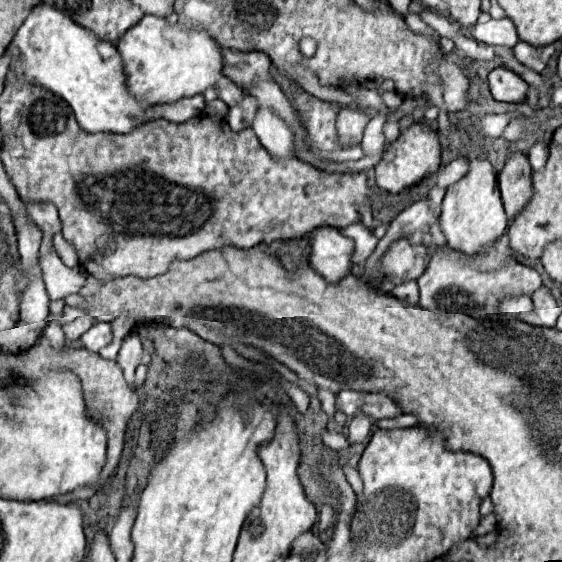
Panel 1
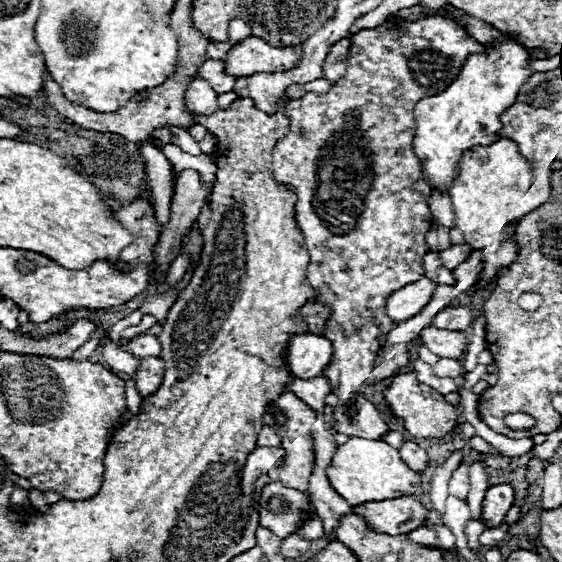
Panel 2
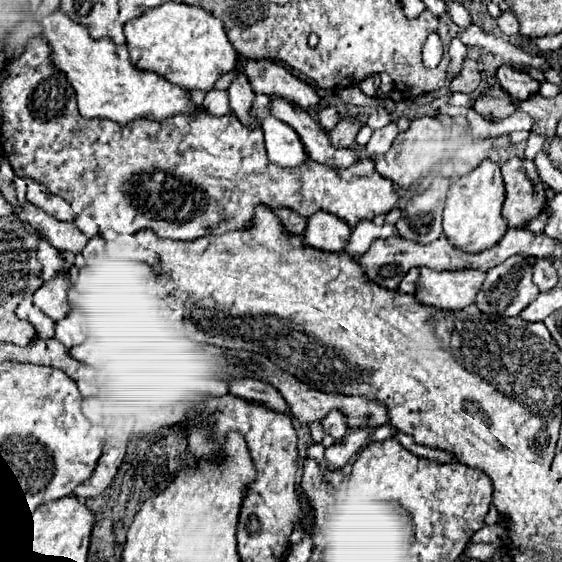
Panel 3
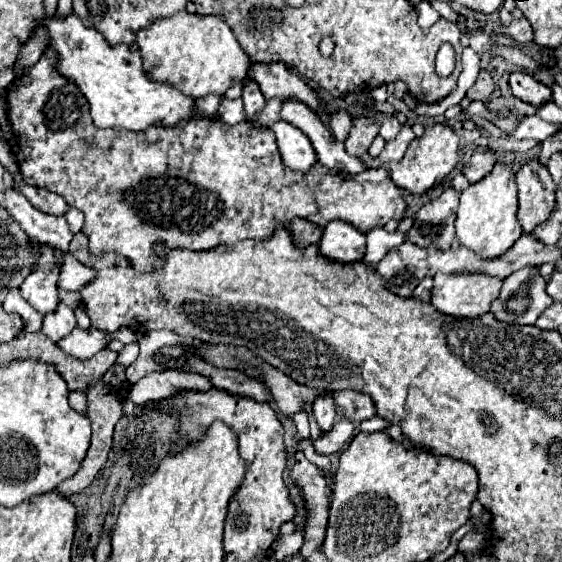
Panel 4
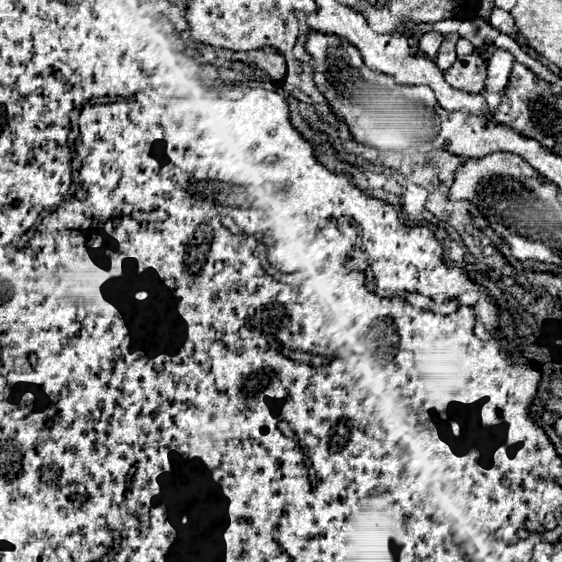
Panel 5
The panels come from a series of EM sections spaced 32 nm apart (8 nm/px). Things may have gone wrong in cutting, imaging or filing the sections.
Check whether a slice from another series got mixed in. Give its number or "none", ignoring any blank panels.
5

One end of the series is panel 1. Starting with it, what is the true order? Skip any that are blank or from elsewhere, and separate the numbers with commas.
1, 2, 4, 3

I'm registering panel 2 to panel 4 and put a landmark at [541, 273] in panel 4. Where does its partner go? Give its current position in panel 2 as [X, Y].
[311, 527]

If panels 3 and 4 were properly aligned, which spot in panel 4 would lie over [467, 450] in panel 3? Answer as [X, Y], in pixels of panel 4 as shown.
[453, 442]

